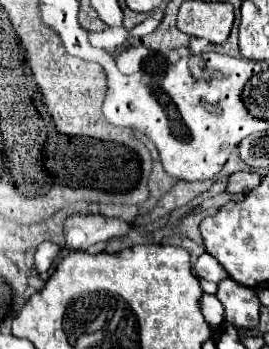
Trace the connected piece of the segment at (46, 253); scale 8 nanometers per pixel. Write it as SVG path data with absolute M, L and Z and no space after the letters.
M43 241L39 247L37 247L37 253L35 253L35 269L37 273L45 273L49 271L51 263L55 261L55 257L61 253L61 247L51 243L51 241Z

